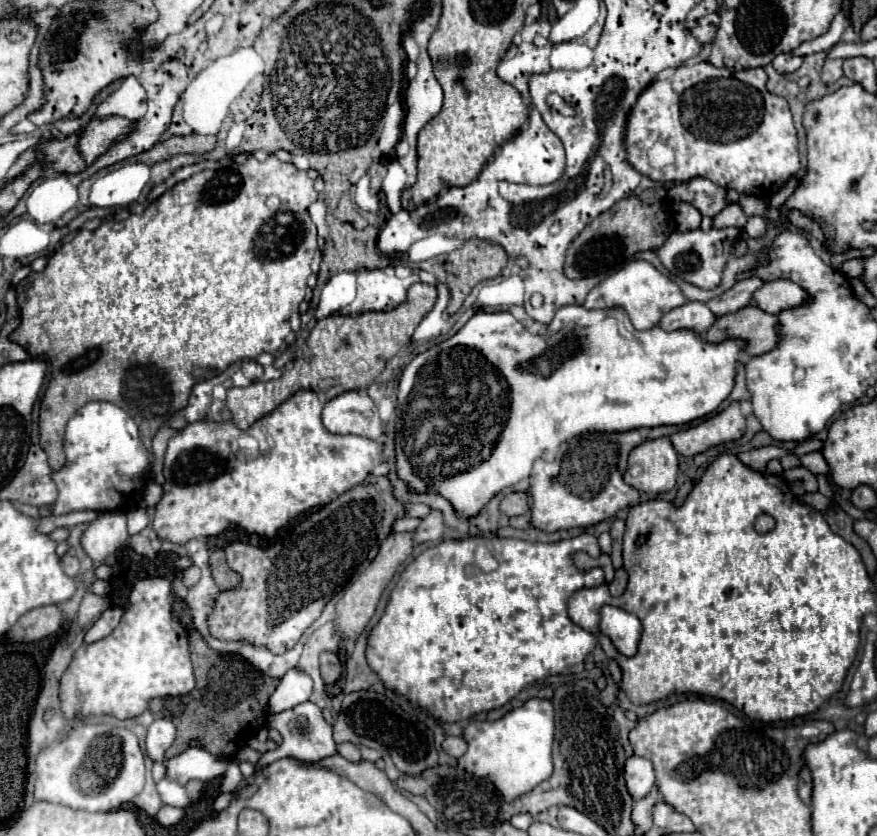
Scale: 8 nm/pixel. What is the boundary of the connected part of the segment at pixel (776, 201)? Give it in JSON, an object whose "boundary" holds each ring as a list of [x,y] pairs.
{"boundary":[[[790,178],[772,198],[770,198],[770,202],[772,202],[772,206],[782,206],[788,198],[790,198],[790,194],[796,190],[796,186],[798,186],[798,180],[796,178]]]}

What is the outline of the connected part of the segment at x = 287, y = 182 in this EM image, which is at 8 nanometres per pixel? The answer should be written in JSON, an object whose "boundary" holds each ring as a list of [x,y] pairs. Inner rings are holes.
{"boundary":[[[248,156],[244,164],[230,164],[218,170],[202,170],[190,176],[184,182],[178,182],[172,190],[154,200],[142,214],[132,214],[122,221],[104,221],[98,230],[80,230],[72,242],[64,244],[50,260],[42,272],[30,274],[16,286],[18,308],[20,308],[20,326],[10,335],[10,340],[18,343],[30,354],[48,354],[52,360],[52,376],[42,398],[40,412],[40,446],[48,454],[48,464],[52,470],[62,470],[66,466],[66,456],[62,450],[62,438],[66,422],[92,400],[108,400],[134,418],[140,428],[140,440],[148,448],[156,430],[170,420],[170,416],[182,410],[188,402],[192,386],[196,384],[196,376],[202,372],[224,372],[230,364],[256,358],[262,352],[276,354],[284,338],[290,334],[288,318],[298,310],[306,292],[306,278],[312,274],[310,264],[316,252],[316,226],[310,220],[308,206],[318,200],[318,192],[314,190],[314,180],[298,170],[294,164],[284,164],[278,158],[270,156],[264,162],[258,162],[254,156]]]}

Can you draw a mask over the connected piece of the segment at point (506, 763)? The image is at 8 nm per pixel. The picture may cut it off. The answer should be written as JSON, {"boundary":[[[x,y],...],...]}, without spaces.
{"boundary":[[[530,698],[520,708],[510,710],[494,722],[472,720],[464,728],[464,740],[468,750],[458,758],[458,766],[466,772],[486,778],[502,794],[506,802],[530,792],[534,786],[550,778],[554,772],[552,764],[552,742],[554,742],[554,708],[550,700]]]}

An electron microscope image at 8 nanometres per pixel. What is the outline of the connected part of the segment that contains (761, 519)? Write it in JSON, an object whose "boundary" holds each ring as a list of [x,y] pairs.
{"boundary":[[[768,514],[759,515],[754,524],[754,529],[758,534],[764,534],[764,532],[770,532],[775,526],[774,519]]]}

